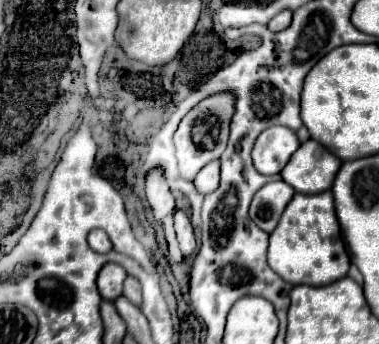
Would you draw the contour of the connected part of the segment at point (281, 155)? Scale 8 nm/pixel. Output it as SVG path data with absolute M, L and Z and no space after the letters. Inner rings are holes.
M271 126L263 130L253 146L253 166L261 174L279 174L289 162L291 154L299 148L299 138L291 128Z

